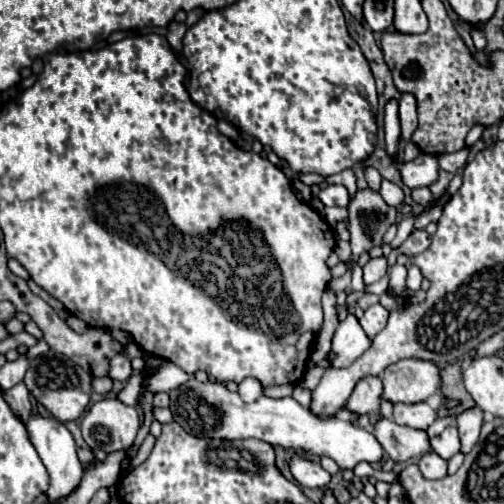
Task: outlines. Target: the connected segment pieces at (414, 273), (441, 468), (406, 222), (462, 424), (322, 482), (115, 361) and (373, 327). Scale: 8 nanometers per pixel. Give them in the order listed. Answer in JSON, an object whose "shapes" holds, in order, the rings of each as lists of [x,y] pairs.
{"shapes":[[[[411,265],[408,268],[408,274],[407,274],[407,288],[412,291],[418,291],[421,288],[421,283],[423,280],[423,275],[416,265]]],[[[427,452],[427,454],[419,460],[419,468],[421,468],[423,476],[427,476],[429,480],[447,476],[447,464],[449,464],[449,462],[443,460],[437,452]]],[[[407,216],[397,224],[397,234],[390,243],[392,248],[399,247],[413,232],[415,219],[415,216]]],[[[477,406],[463,410],[457,418],[457,426],[461,438],[461,452],[467,454],[473,448],[475,440],[479,440],[479,432],[483,426],[483,410]]],[[[293,456],[291,458],[291,474],[293,478],[301,484],[301,486],[307,486],[307,488],[325,488],[329,484],[329,478],[331,474],[325,472],[321,468],[321,464],[317,462],[311,462],[303,456]]],[[[117,354],[109,360],[109,378],[111,380],[121,380],[125,382],[129,376],[131,376],[131,364],[129,364],[129,358],[125,358],[123,354]]],[[[375,304],[375,306],[365,310],[359,324],[363,326],[363,330],[367,332],[369,338],[375,338],[387,326],[387,320],[389,320],[389,308],[385,308],[381,304]]]]}

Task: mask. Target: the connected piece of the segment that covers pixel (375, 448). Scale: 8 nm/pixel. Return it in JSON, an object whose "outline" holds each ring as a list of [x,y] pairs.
{"outline":[[[191,378],[183,386],[169,392],[171,412],[175,422],[193,436],[223,438],[223,440],[263,440],[271,446],[301,448],[309,454],[329,456],[339,468],[355,468],[359,462],[379,462],[383,448],[373,434],[343,418],[317,418],[309,408],[303,408],[293,398],[265,398],[247,404],[237,392],[229,392],[221,382],[197,382]]]}

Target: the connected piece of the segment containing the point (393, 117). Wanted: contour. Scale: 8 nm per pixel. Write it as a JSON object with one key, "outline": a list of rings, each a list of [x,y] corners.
{"outline":[[[391,100],[385,106],[385,140],[387,140],[387,152],[395,154],[399,144],[399,116],[397,116],[397,102]]]}

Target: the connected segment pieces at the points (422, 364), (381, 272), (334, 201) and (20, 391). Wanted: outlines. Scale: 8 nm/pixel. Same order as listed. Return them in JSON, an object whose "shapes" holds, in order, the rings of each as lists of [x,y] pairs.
{"shapes":[[[[399,360],[383,374],[383,398],[415,404],[441,392],[441,368],[431,360]]],[[[377,256],[377,258],[371,258],[365,266],[363,266],[363,280],[365,284],[373,284],[373,282],[379,282],[385,274],[387,274],[387,258],[385,256]]],[[[331,184],[331,186],[325,186],[319,194],[321,202],[325,206],[347,206],[349,204],[349,192],[345,186],[337,186],[337,184]]],[[[23,382],[13,386],[11,390],[5,390],[3,398],[5,398],[5,402],[9,404],[9,408],[13,410],[13,414],[17,418],[21,418],[23,422],[29,420],[29,416],[31,416],[31,398],[29,398],[29,392],[27,392]]]]}

